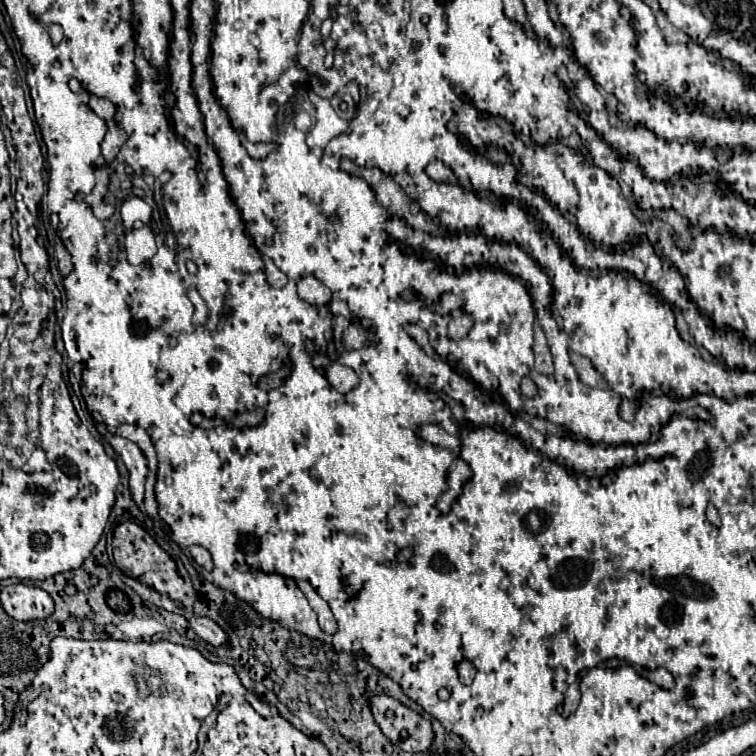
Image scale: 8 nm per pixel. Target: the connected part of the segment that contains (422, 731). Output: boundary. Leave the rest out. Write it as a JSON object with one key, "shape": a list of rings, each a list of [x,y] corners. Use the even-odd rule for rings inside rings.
{"shape":[[[397,699],[391,709],[391,729],[385,733],[403,751],[425,751],[433,743],[433,729],[427,719],[403,707]]]}

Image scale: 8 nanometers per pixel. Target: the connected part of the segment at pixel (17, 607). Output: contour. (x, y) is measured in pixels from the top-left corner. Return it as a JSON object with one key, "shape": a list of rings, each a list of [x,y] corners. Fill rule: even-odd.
{"shape":[[[23,583],[9,585],[1,591],[1,605],[5,613],[15,621],[47,619],[49,615],[53,615],[51,595],[39,587],[29,587]]]}

